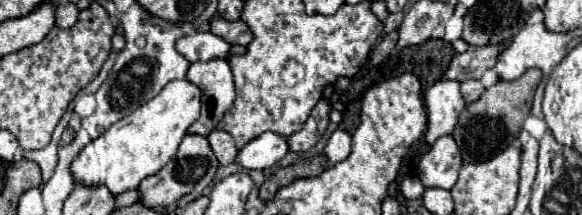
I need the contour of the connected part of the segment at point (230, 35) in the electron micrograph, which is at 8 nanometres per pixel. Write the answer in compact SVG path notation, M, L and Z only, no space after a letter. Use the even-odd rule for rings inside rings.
M214 18L210 22L210 32L220 36L222 40L226 40L228 44L240 44L246 46L252 40L252 34L248 30L248 26L242 20L236 22L226 22L222 18Z

